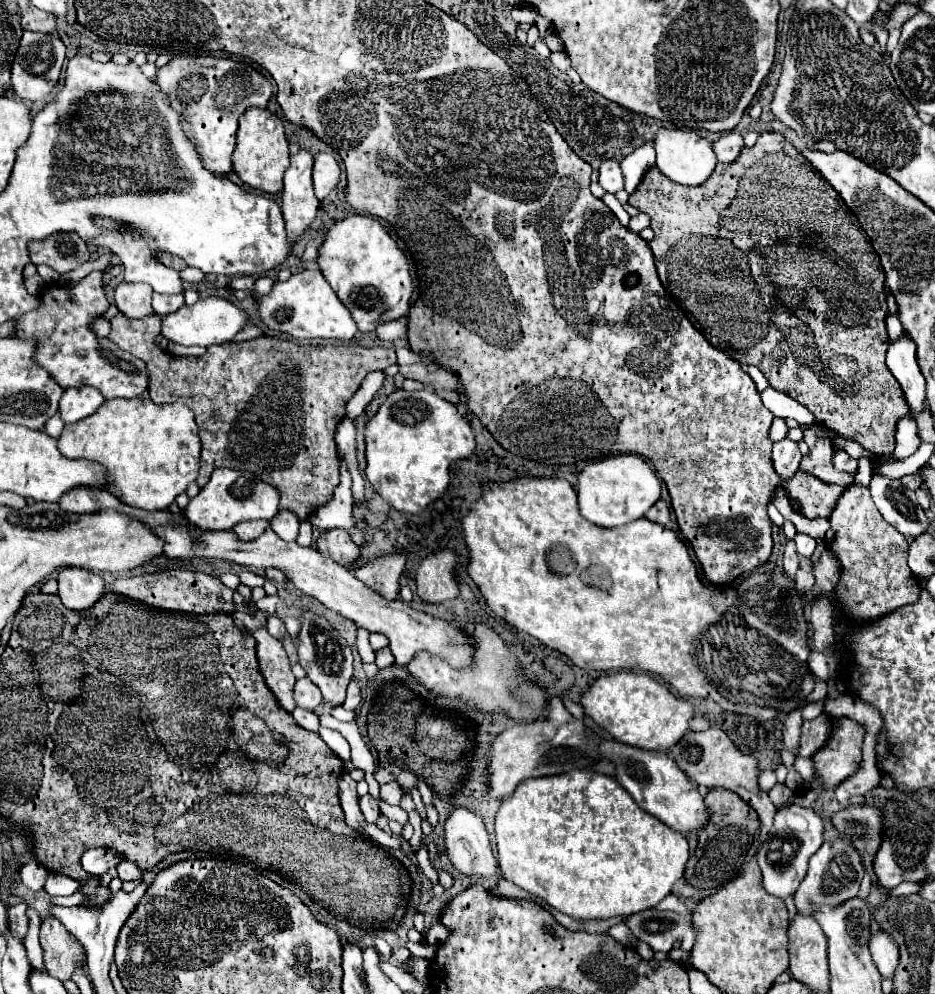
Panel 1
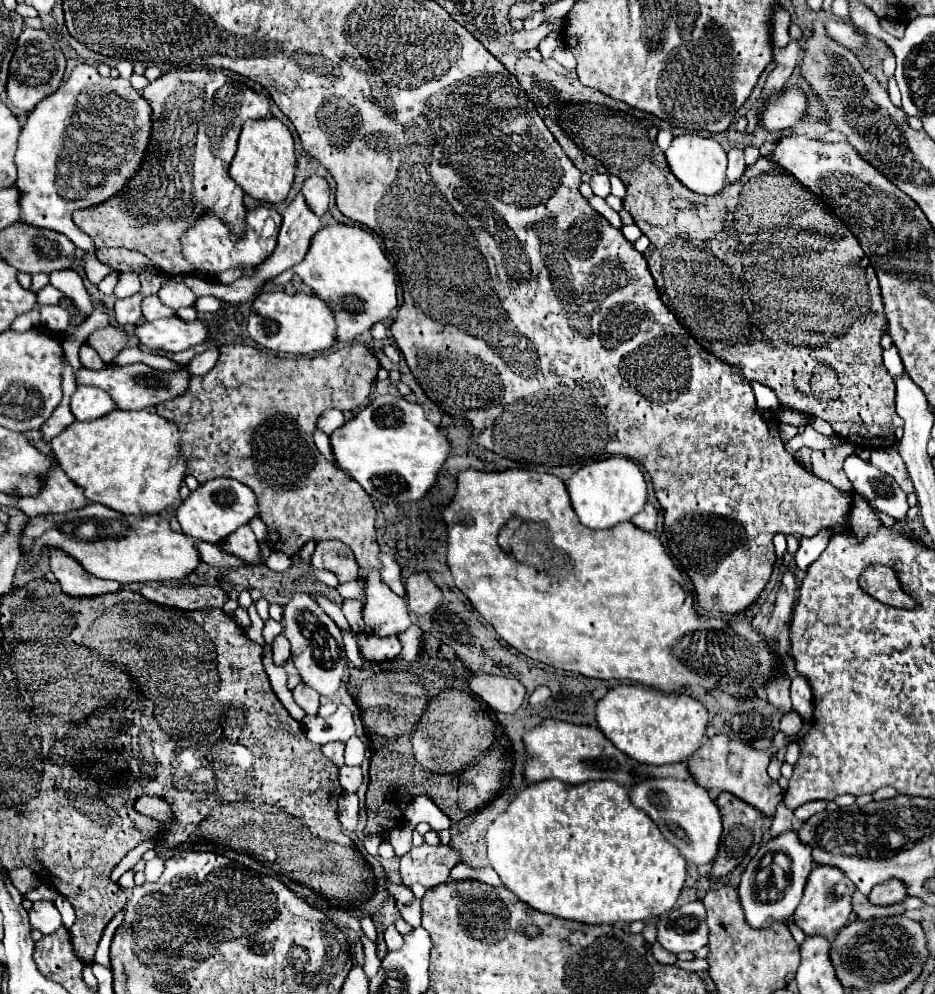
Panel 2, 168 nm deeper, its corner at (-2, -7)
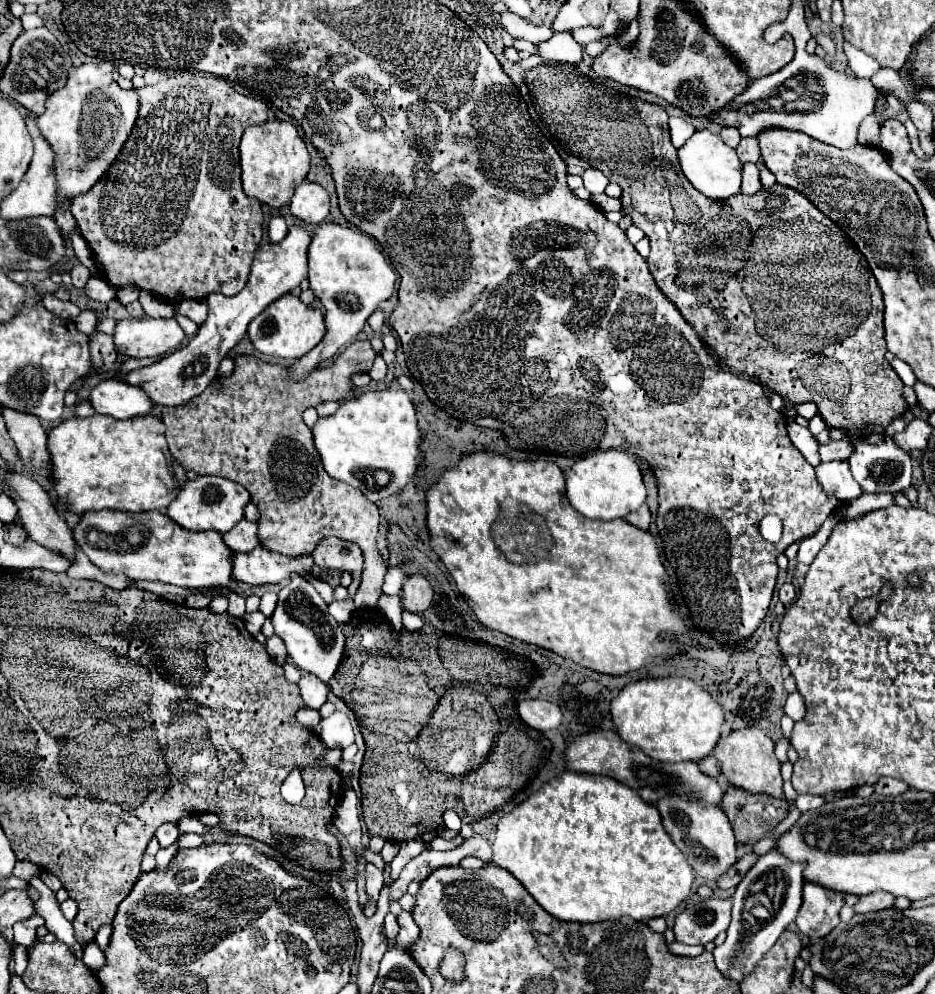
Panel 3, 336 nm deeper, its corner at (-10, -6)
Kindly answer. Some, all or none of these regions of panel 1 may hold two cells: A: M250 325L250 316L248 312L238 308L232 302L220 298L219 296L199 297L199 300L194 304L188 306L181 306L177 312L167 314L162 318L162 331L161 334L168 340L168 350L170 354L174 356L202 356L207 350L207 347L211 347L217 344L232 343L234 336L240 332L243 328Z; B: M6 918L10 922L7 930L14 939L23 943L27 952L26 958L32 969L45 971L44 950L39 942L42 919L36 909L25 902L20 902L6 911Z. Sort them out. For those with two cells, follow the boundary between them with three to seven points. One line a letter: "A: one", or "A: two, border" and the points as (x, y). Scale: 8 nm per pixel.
A: two, border (168, 341), (175, 341), (188, 346), (200, 345), (206, 347)
B: two, border (28, 906), (25, 910), (28, 927), (23, 943)

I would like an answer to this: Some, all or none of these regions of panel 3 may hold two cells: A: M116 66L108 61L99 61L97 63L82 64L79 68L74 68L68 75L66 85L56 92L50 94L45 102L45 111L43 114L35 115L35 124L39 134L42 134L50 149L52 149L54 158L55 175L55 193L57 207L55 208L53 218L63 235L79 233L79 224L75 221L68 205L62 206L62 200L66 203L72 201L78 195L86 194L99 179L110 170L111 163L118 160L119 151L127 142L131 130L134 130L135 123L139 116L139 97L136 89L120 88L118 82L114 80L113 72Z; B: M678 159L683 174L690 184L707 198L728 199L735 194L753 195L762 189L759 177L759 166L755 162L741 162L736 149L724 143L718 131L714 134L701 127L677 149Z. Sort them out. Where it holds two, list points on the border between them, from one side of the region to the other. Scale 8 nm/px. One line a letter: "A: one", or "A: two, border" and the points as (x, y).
A: one
B: two, border (743, 163), (740, 170), (741, 192)

